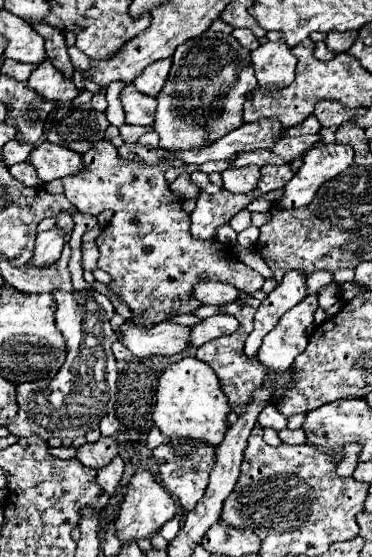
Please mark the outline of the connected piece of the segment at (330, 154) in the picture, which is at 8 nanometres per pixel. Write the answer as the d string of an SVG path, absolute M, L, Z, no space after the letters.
M328 143L316 145L304 157L302 167L298 173L284 185L284 193L280 199L274 201L278 207L296 209L310 203L322 183L342 173L346 167L352 165L354 151L342 143Z

